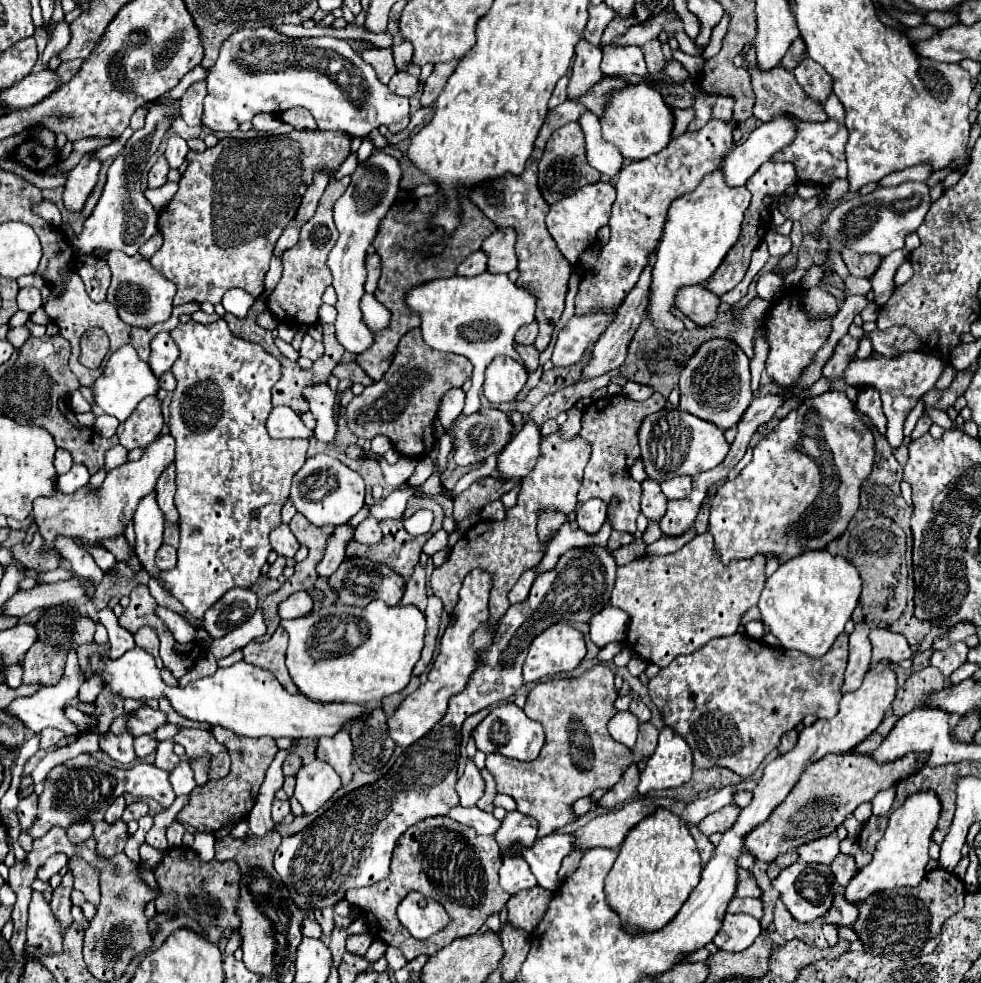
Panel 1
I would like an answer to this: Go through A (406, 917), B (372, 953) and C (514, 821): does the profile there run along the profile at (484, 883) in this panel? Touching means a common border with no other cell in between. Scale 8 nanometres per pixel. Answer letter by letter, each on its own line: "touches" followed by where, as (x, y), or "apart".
A: touches (428, 896)
B: touches (382, 941)
C: touches (498, 846)

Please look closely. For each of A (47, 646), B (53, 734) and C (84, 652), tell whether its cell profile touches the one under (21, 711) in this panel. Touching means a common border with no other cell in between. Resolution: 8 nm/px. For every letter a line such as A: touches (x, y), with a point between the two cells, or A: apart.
A: touches (63, 668)
B: touches (54, 728)
C: touches (78, 660)

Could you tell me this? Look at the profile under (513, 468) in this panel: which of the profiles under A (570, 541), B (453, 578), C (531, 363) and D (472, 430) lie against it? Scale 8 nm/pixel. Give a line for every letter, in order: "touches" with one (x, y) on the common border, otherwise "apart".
A: apart
B: touches (536, 459)
C: apart
D: touches (505, 444)

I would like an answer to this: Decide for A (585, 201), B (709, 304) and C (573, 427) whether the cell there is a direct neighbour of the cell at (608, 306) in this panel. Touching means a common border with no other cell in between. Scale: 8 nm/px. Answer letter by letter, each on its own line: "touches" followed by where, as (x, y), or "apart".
A: touches (612, 206)
B: apart
C: apart

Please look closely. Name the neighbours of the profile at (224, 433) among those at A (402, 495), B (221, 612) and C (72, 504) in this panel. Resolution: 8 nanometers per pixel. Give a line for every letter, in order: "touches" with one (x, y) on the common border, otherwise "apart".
A: apart
B: touches (222, 596)
C: touches (175, 445)

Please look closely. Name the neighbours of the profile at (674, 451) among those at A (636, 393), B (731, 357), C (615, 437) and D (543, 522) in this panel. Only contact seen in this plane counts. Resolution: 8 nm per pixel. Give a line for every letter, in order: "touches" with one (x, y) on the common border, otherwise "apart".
A: apart
B: touches (701, 418)
C: touches (640, 427)
D: apart

